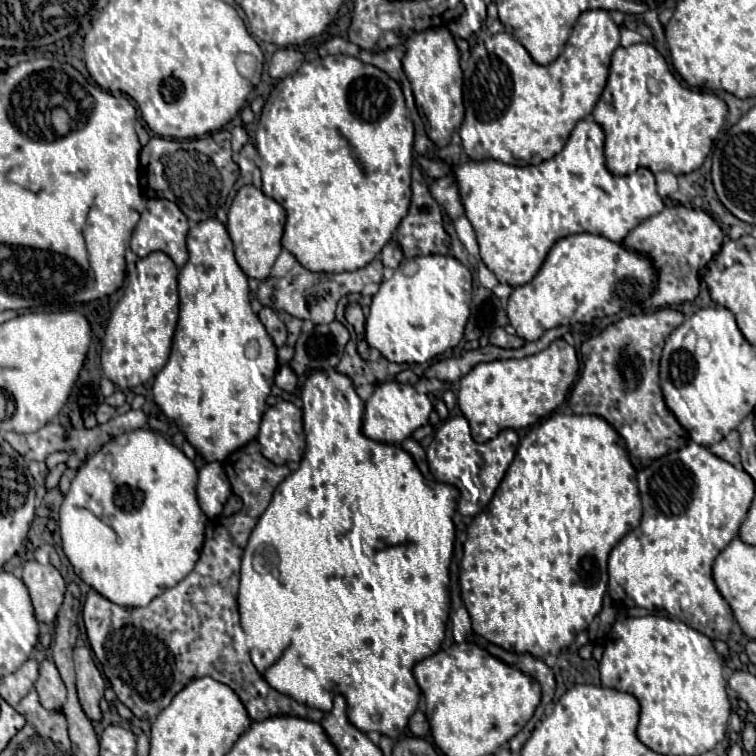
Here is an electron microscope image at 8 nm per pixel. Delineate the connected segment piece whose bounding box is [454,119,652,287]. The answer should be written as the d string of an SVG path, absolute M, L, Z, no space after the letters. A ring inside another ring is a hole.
M592 119L578 121L564 149L540 165L514 167L494 159L468 161L466 165L458 167L454 175L460 187L466 217L470 219L478 237L480 257L486 267L498 277L498 281L508 283L510 287L528 283L538 273L546 253L558 239L574 233L592 233L602 235L614 243L622 243L622 239L632 229L652 217L652 211L648 211L648 195L640 191L640 187L644 187L644 183L640 183L640 169L632 173L632 179L614 177L612 173L608 173L604 165L604 133L602 127Z

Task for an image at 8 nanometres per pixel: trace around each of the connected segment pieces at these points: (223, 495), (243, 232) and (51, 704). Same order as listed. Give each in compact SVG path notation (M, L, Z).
M206 463L200 469L200 481L197 482L196 494L198 503L206 517L214 519L222 513L224 503L228 501L232 489L228 477L220 463Z
M244 185L228 211L228 233L234 243L236 251L236 261L242 267L242 271L258 281L264 281L270 277L270 271L274 267L276 257L282 251L282 233L284 233L284 223L286 223L286 211L270 197L266 197L260 189L254 185Z
M50 659L40 663L40 677L36 681L36 691L38 691L42 707L56 709L56 711L62 709L66 701L66 687L60 679L56 665Z

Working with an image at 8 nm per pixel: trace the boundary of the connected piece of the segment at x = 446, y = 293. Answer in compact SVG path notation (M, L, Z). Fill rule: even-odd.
M450 255L404 259L372 297L366 317L366 341L392 363L426 363L460 343L471 301L472 275L458 259Z

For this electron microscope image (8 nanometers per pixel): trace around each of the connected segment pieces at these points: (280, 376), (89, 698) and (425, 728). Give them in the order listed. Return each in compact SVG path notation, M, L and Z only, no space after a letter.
M284 365L284 367L278 369L278 373L276 373L276 377L274 377L274 383L276 383L280 389L292 393L292 391L298 387L298 377L294 375L294 371L292 371L288 365Z
M74 647L74 665L76 665L76 687L84 713L92 721L100 721L98 703L102 699L106 681L102 679L88 647Z
M416 711L416 713L410 717L410 721L408 721L408 729L410 729L410 733L416 735L416 737L426 737L426 735L430 733L430 725L428 725L426 715L424 715L422 711Z

